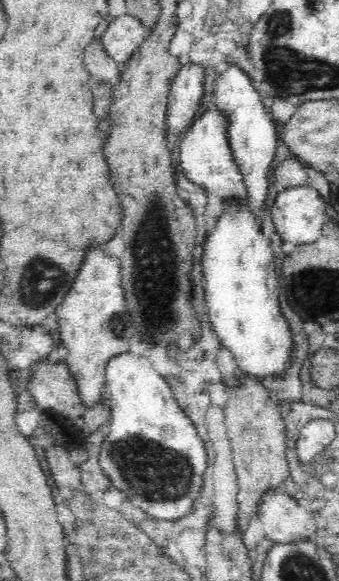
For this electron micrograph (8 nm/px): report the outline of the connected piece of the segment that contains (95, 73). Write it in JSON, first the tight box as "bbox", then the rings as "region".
{"bbox":[84,37,119,83],"region":[[[102,37],[94,39],[88,45],[88,49],[84,51],[84,61],[86,61],[86,67],[90,69],[92,83],[106,82],[119,73],[117,61],[107,53]]]}

